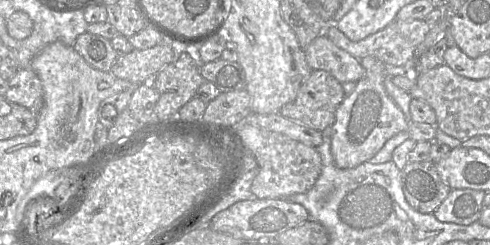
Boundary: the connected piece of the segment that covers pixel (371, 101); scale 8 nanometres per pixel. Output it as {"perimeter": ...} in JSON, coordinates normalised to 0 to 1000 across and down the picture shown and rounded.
{"perimeter":[[[759,229],[739,237],[735,257],[745,282],[745,310],[694,424],[678,510],[676,612],[684,673],[694,690],[714,690],[753,657],[796,563],[820,535],[831,535],[837,567],[849,580],[890,576],[890,510],[831,490],[792,392],[786,363],[786,265]]]}

